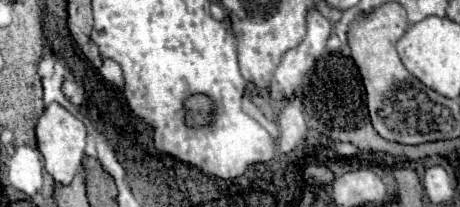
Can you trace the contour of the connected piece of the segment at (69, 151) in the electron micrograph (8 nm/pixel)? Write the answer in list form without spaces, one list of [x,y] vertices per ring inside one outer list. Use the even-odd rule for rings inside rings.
[[[52,103],[50,107],[44,109],[44,115],[40,117],[40,121],[36,125],[36,137],[38,137],[38,149],[46,163],[46,171],[54,177],[56,183],[68,185],[82,165],[84,147],[86,147],[84,123],[80,119],[76,119],[74,115],[70,115],[66,109],[62,109],[58,103]]]

